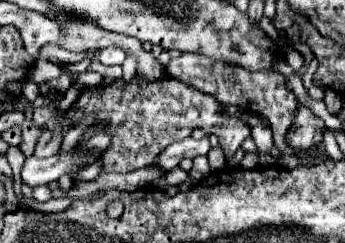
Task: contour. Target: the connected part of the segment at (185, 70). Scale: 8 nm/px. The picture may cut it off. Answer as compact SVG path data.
M183 53L181 57L171 59L167 63L167 71L171 77L175 77L187 85L191 85L203 93L215 95L215 99L219 103L243 107L243 101L251 101L253 105L257 105L261 115L269 115L269 125L275 129L275 147L281 151L283 131L289 127L289 123L293 119L293 111L297 107L297 99L285 87L285 77L281 73L277 73L277 71L255 71L253 73L253 71L247 71L243 67L231 65L223 59L211 59L211 57L195 55L195 53Z

